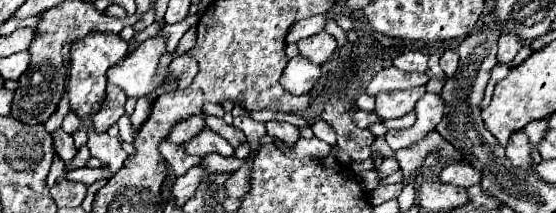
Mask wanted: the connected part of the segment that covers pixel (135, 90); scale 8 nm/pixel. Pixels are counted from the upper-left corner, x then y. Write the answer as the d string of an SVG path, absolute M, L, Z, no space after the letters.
M165 36L147 38L123 62L113 66L107 72L107 78L109 78L109 82L123 88L127 96L133 96L133 98L147 96L153 90L157 90L169 74L169 68L163 74L159 74L161 56L165 52L167 52L167 38Z

